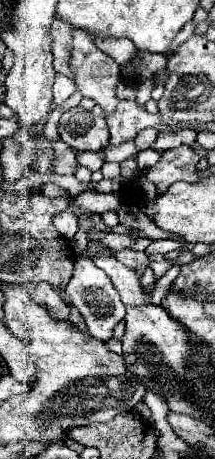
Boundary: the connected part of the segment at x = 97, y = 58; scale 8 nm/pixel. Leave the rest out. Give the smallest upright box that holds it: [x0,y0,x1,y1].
[71,29,119,115]

